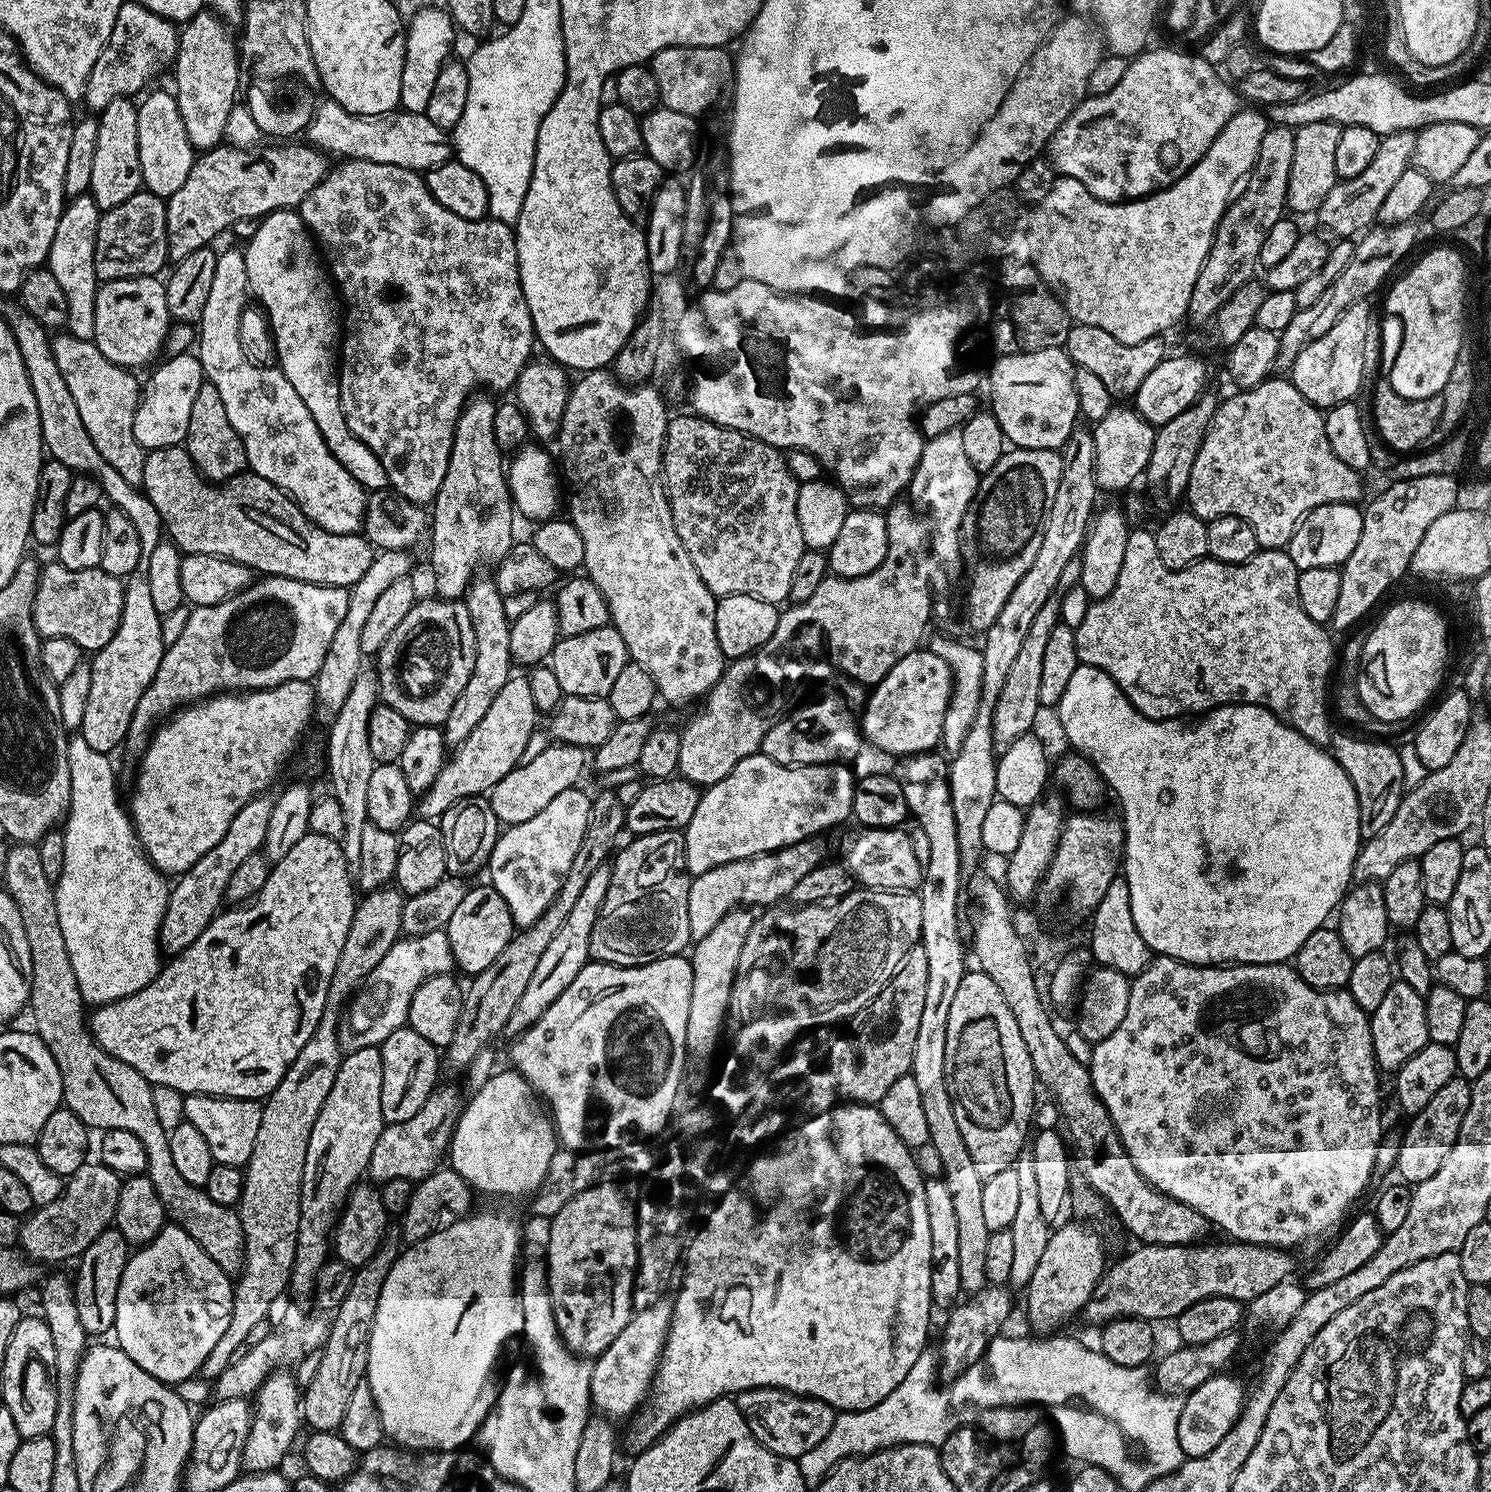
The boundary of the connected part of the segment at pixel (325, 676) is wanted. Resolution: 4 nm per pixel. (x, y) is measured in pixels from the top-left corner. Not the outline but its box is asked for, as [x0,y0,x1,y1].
[314,550,412,718]

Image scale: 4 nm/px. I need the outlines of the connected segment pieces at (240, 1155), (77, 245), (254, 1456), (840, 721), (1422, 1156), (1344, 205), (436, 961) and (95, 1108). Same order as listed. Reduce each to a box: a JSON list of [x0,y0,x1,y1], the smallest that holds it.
[[184,1095,262,1168],[46,195,102,340],[240,1370,302,1473],[763,695,862,764],[1395,1074,1471,1186],[1314,131,1417,238],[343,929,453,1049],[2,843,244,1278]]

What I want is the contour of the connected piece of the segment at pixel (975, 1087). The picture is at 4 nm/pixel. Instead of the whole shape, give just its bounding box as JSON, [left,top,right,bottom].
[946,970,1038,1178]

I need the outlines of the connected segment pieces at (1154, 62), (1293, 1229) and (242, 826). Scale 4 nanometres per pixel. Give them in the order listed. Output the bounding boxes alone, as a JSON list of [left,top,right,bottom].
[[1050,48,1242,200],[1087,955,1382,1250],[160,795,274,954]]

